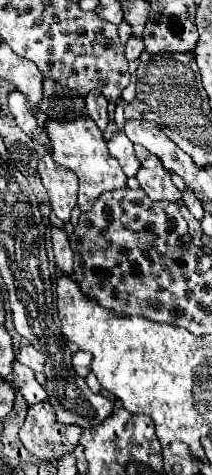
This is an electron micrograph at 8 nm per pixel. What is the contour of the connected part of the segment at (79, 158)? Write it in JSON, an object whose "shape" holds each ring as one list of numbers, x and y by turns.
{"shape":[[81,117,77,121,71,123,57,123,57,121,49,121,45,125,45,131,51,139,51,155,53,161,69,171,73,171,79,179,79,209,85,213,93,207,93,203,97,201,97,197,101,193,113,191,113,189,123,189,127,187,127,177,121,171,121,165,117,159,113,159,107,151,107,143,99,131,99,127,93,123,93,119,89,117]]}

